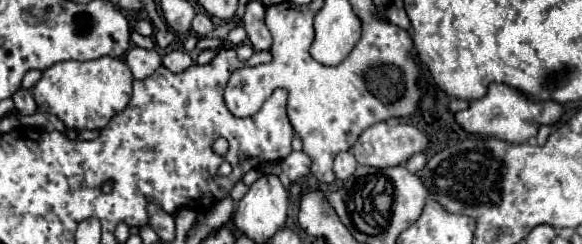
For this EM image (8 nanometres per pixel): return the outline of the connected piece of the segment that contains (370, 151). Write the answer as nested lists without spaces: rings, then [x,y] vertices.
[[[379,122],[369,126],[359,140],[355,142],[355,146],[351,148],[357,162],[361,166],[373,166],[373,168],[391,168],[391,166],[399,166],[405,164],[413,154],[427,150],[427,138],[423,132],[419,132],[415,126],[411,124],[387,124],[387,122]]]

